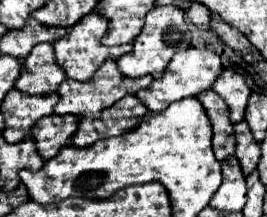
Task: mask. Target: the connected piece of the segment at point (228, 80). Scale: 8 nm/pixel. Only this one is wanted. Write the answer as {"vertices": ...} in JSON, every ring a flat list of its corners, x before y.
{"vertices":[[224,70,224,74,220,74,216,82,212,84,212,90,226,100,232,122,244,120,244,110,246,110,246,102,250,96,250,88,246,86,244,78,238,72]]}

